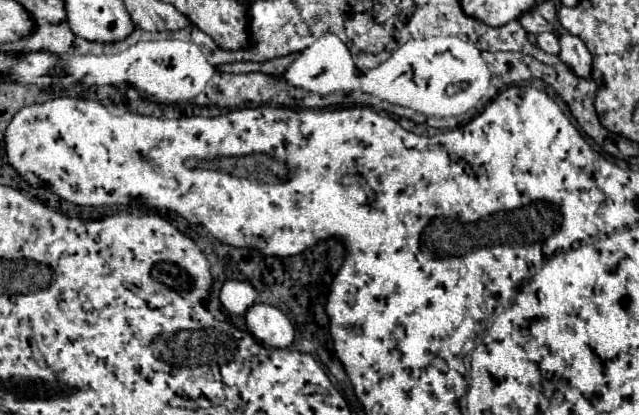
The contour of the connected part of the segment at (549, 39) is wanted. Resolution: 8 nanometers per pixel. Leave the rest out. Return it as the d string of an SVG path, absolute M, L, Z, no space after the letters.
M552 32L536 34L536 44L546 54L558 54L558 42L556 42L556 36Z

